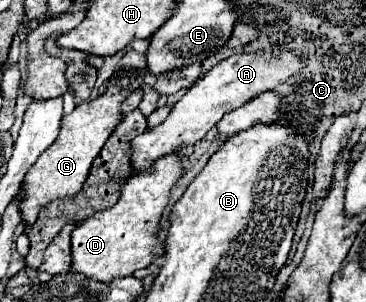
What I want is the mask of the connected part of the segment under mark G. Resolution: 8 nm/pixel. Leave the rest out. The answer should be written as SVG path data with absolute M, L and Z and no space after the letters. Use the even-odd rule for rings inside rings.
M127 52L123 60L125 62L115 70L115 76L109 80L109 88L105 90L103 96L95 100L85 100L71 114L63 116L63 126L57 140L37 158L37 162L25 174L25 180L21 186L25 190L25 198L21 202L21 214L23 214L25 224L33 224L41 208L51 204L53 200L71 198L81 192L93 160L97 158L103 144L107 142L107 138L111 136L111 132L117 128L117 124L123 118L121 114L123 100L133 90L139 90L145 84L145 74L147 74L145 54Z

